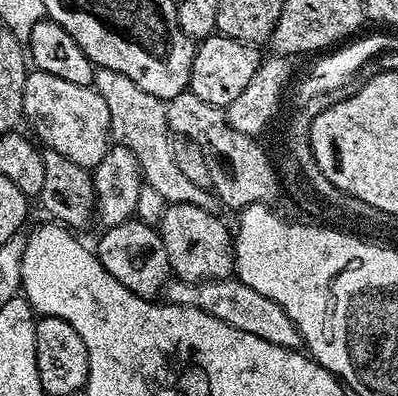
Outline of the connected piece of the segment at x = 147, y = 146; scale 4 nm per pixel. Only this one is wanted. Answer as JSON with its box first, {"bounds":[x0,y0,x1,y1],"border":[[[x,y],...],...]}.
{"bounds":[92,69,216,211],"border":[[[112,69],[95,70],[92,86],[100,93],[100,97],[104,97],[108,105],[113,142],[127,147],[138,158],[145,186],[157,189],[160,197],[164,197],[167,204],[187,203],[202,207],[205,211],[214,211],[216,196],[213,190],[188,181],[188,177],[180,173],[180,165],[176,165],[172,132],[166,116],[166,103],[152,97],[152,93],[144,93],[144,89],[136,85],[136,81],[128,81],[124,73],[116,73]]]}

